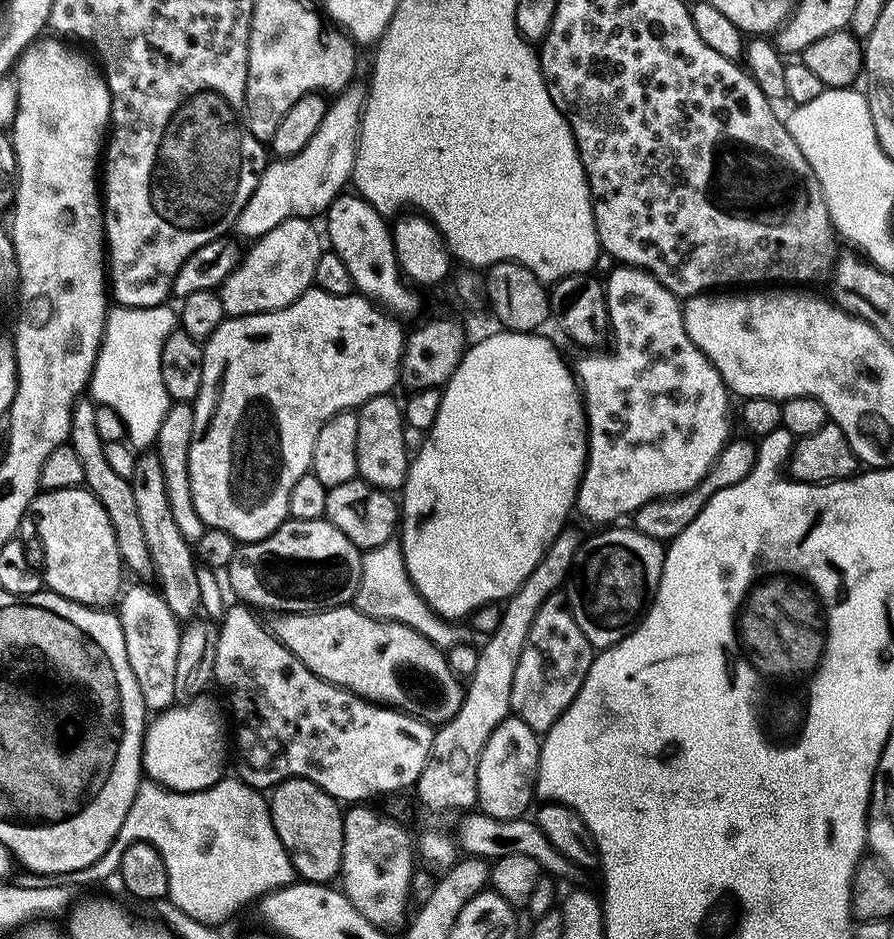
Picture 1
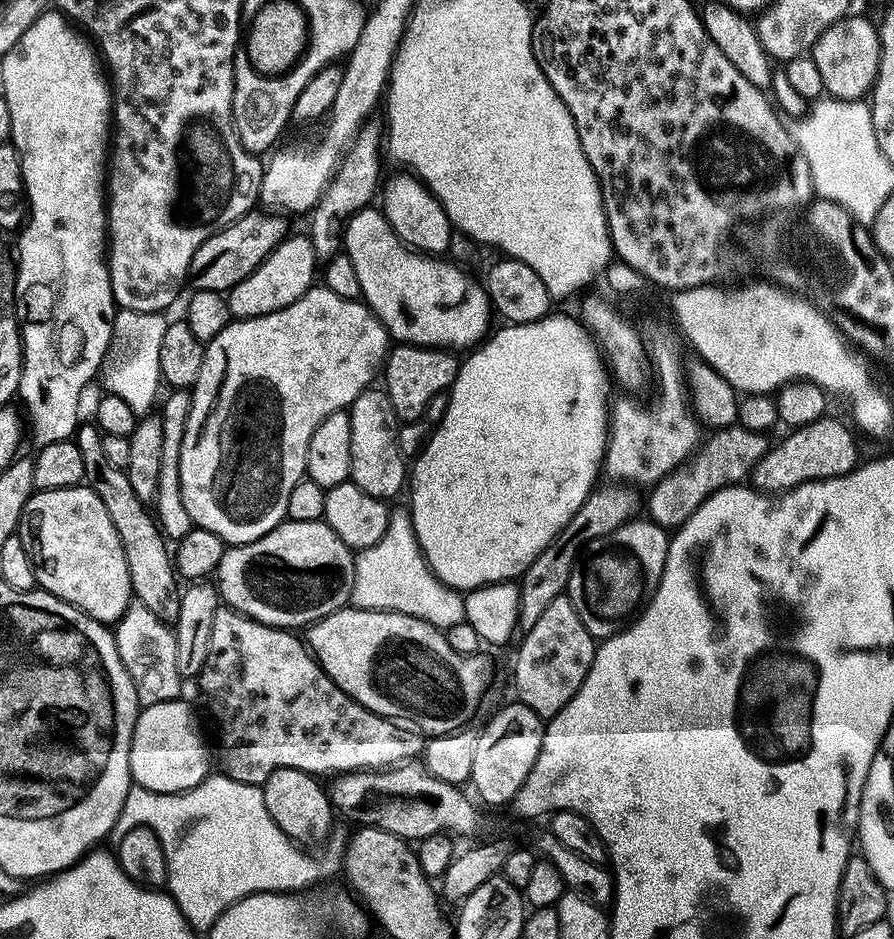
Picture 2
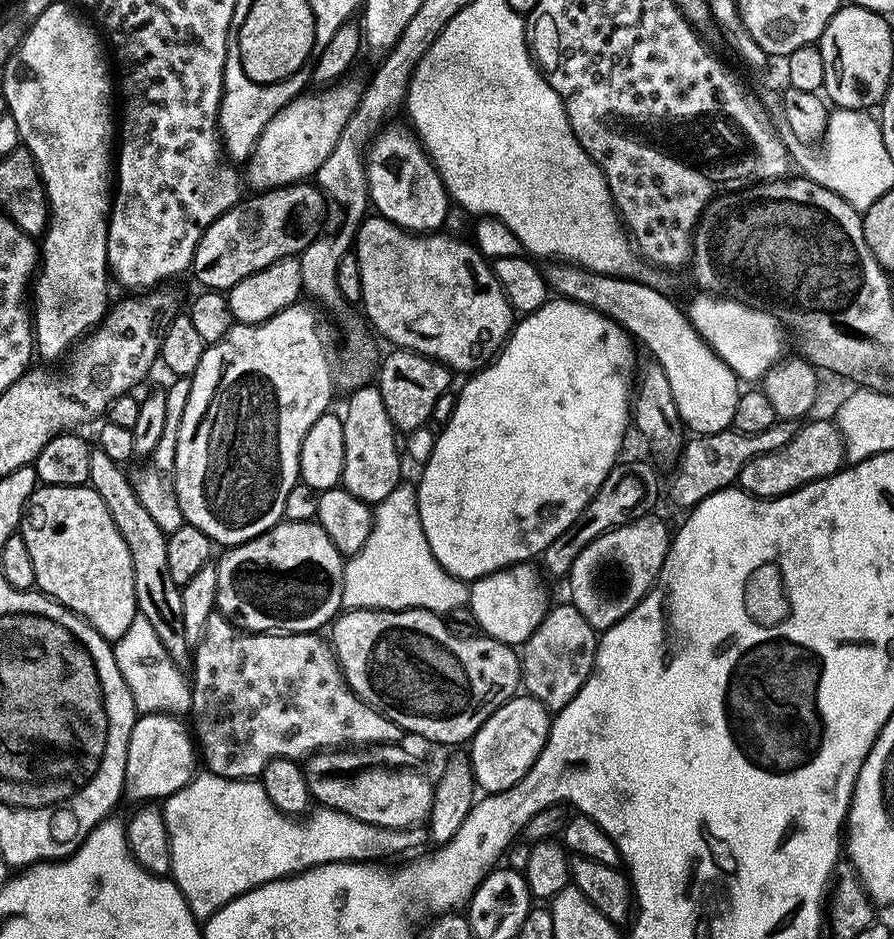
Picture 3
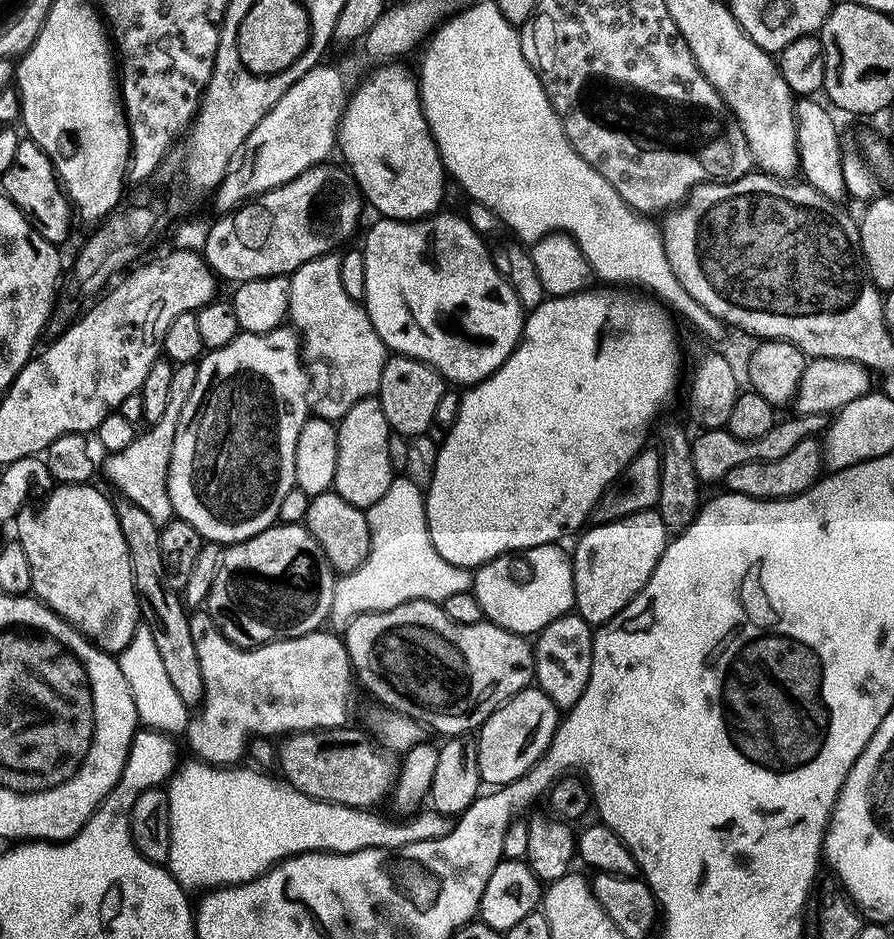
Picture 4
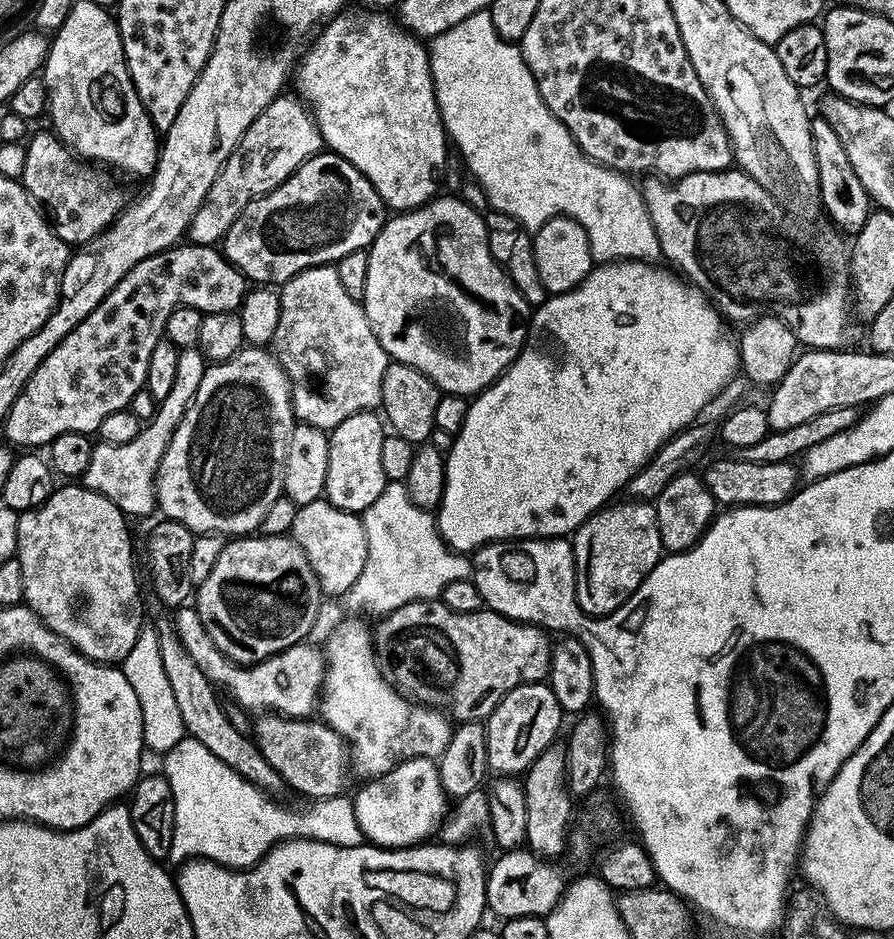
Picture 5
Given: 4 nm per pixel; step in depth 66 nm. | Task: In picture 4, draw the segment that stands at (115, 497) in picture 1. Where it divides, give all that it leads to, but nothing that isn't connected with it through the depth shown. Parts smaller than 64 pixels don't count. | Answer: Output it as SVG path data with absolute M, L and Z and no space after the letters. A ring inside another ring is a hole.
M121 499L116 504L118 522L121 523L127 549L130 550L132 573L136 583L137 597L140 599L140 615L143 623L154 636L155 645L162 654L174 690L182 697L182 702L192 710L204 704L204 683L202 666L198 662L198 650L194 650L194 634L190 634L192 617L185 601L170 587L166 562L162 556L161 525L150 518L150 514L138 510L130 501Z

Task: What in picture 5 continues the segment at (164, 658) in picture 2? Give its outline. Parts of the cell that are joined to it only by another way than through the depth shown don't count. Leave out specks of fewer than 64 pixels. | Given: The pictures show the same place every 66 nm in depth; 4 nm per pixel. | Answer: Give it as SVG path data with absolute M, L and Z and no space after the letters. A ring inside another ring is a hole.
M155 627L143 628L138 642L130 656L122 665L122 670L134 686L134 694L138 694L138 702L142 706L144 719L144 747L149 753L167 754L178 746L188 736L186 726L182 722L182 714L178 710L178 701L174 698L174 690L166 679L166 670L162 666L161 647L158 646L158 636Z

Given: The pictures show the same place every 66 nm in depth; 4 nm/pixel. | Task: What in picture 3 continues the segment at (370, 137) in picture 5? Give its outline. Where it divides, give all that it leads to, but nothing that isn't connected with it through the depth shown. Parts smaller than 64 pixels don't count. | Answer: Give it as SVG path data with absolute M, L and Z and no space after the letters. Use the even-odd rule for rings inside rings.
M385 127L367 153L370 204L385 220L398 225L404 232L436 234L448 220L450 197L423 144L405 128Z

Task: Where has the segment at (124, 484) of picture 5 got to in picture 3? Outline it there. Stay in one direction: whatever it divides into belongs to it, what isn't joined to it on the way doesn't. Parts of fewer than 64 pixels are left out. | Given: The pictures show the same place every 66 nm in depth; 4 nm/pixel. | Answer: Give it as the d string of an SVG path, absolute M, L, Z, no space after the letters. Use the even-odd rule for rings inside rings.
M180 378L175 381L173 388L167 389L168 401L166 430L162 436L158 448L154 450L151 459L143 466L140 473L135 473L134 483L138 498L142 498L142 506L158 522L159 528L164 531L168 537L172 537L182 530L186 521L182 514L182 506L178 502L178 490L176 489L176 459L178 458L178 434L182 430L182 418L186 414L186 406L190 402L190 390L192 389L191 379Z

